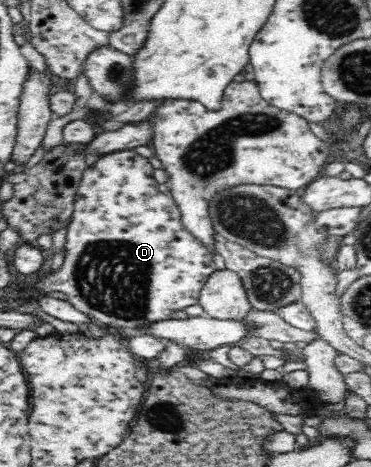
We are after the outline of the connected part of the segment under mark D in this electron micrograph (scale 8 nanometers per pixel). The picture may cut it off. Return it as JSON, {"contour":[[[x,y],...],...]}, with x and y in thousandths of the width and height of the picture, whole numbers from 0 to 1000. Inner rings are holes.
{"contour":[[[361,319],[321,321],[296,330],[270,334],[245,355],[235,355],[221,370],[216,394],[208,403],[199,428],[199,450],[181,482],[175,550],[164,574],[156,580],[137,580],[135,587],[113,591],[113,600],[89,608],[97,623],[127,632],[135,625],[170,625],[181,634],[181,645],[197,651],[216,668],[237,672],[240,681],[270,698],[310,709],[356,711],[361,702],[377,698],[404,698],[410,690],[437,690],[437,685],[464,685],[458,672],[496,664],[501,655],[534,651],[544,617],[558,606],[561,593],[585,576],[566,544],[566,533],[544,518],[534,516],[485,473],[485,454],[469,424],[450,413],[426,407],[426,390],[415,381],[415,358],[399,338],[367,328]]]}

